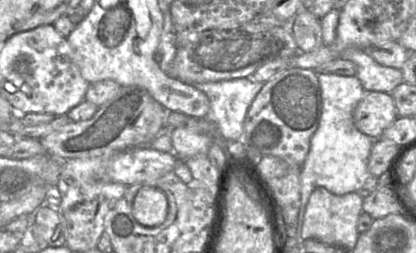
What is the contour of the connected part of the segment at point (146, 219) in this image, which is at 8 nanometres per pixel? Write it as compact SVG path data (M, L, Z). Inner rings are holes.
M143 188L133 202L133 216L144 227L155 228L166 220L168 214L166 195L156 188Z

